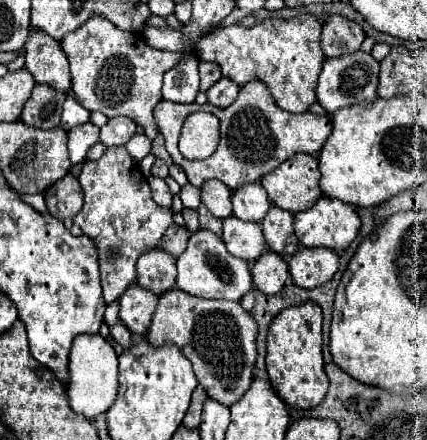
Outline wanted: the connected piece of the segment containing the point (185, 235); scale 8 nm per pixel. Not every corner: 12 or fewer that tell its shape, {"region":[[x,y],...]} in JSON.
{"region":[[173,224],[159,248],[177,256],[187,248],[189,230]]}

